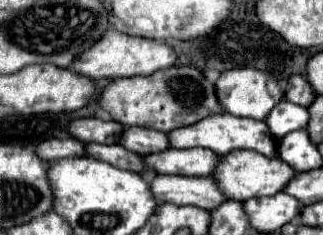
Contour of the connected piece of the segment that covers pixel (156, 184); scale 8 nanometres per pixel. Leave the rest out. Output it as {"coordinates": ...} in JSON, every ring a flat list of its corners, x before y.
{"coordinates":[[157,174,151,180,151,188,155,188,155,196,157,202,173,202,173,204,191,204,191,206,199,206,205,210,213,210,219,208,223,202,227,202,229,198,221,192,221,188,217,188,217,180,213,180,211,176,205,176,205,180,201,178,193,178,193,176,167,176,167,174]]}

